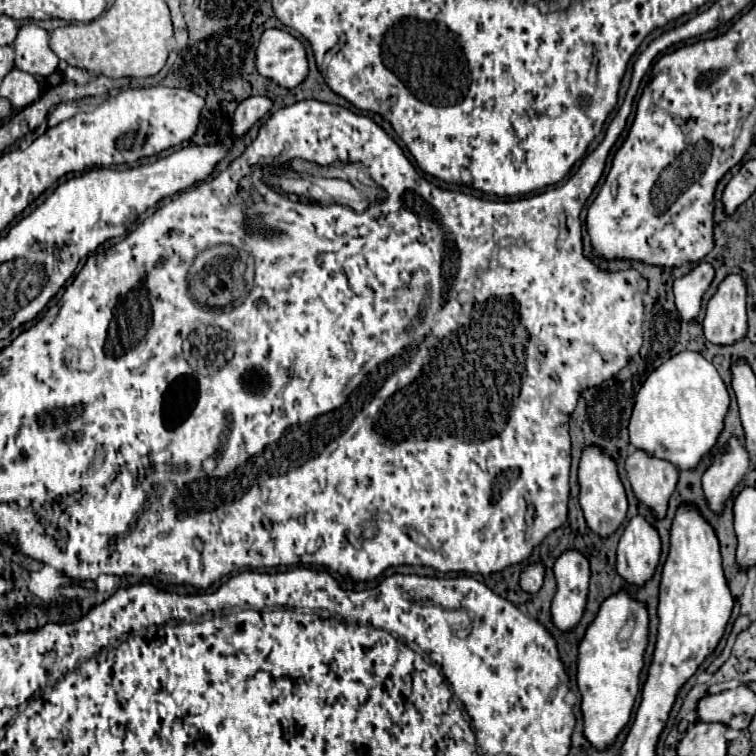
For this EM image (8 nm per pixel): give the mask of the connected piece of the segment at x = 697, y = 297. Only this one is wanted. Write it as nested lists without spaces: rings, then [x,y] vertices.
[[[701,261],[687,275],[675,279],[675,285],[673,285],[675,305],[685,321],[695,319],[695,315],[699,313],[701,297],[705,289],[711,285],[713,275],[715,275],[713,265],[707,261]]]

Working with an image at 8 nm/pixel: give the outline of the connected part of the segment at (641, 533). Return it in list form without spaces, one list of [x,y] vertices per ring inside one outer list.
[[[635,515],[617,547],[617,573],[627,579],[627,583],[643,585],[653,577],[661,555],[661,541],[657,529],[643,517]]]

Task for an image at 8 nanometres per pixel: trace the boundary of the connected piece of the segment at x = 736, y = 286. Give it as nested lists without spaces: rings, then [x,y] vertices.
[[[727,275],[707,303],[703,331],[711,343],[735,343],[747,331],[745,281],[741,275]]]

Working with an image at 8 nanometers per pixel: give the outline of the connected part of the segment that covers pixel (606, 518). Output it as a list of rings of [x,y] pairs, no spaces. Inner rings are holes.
[[[591,445],[585,449],[579,461],[579,503],[585,515],[587,525],[601,537],[611,535],[625,519],[627,515],[627,497],[625,487],[617,473],[617,463],[613,457],[605,453],[605,449],[597,449],[597,445]]]

